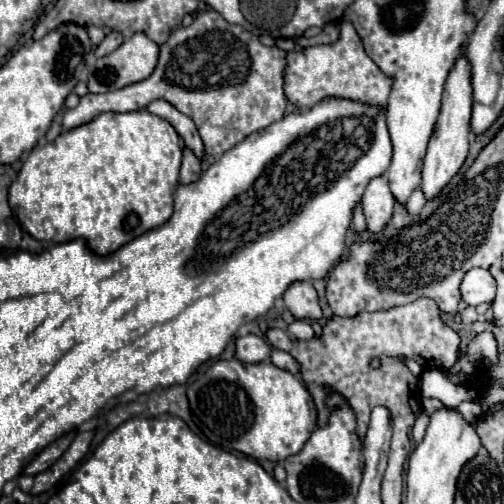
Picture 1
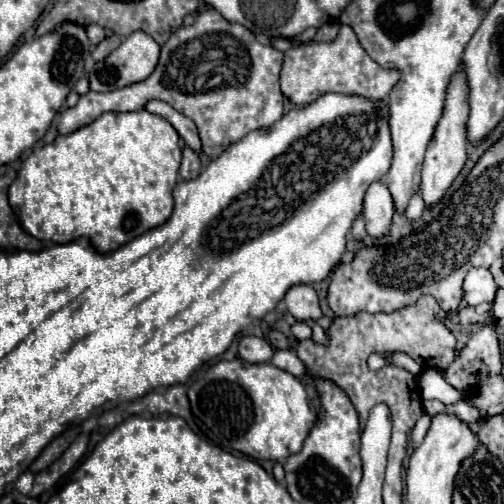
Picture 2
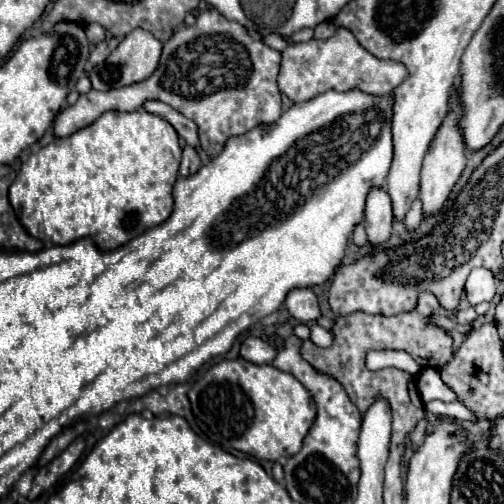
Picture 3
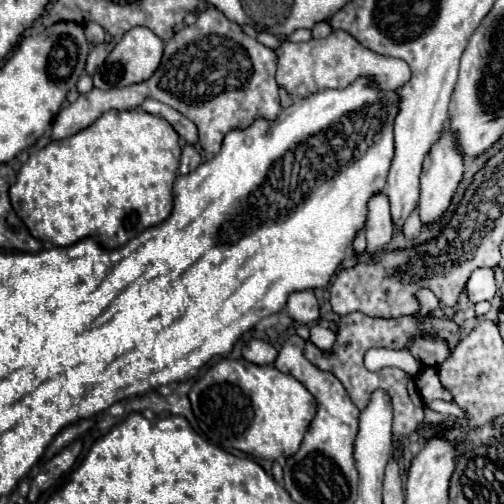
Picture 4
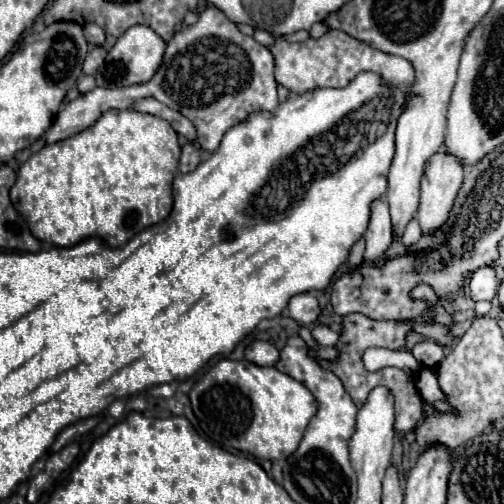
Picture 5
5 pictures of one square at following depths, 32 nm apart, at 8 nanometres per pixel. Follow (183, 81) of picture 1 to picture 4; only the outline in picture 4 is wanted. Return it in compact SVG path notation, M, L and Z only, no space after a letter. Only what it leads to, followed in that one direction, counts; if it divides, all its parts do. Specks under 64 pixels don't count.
M210 6L198 16L196 24L184 26L166 42L162 64L150 80L126 88L94 88L88 94L80 94L76 102L58 112L50 140L62 140L88 128L106 110L134 110L144 98L154 98L192 120L198 128L202 150L206 154L216 154L230 130L246 128L258 116L268 120L278 116L280 98L274 72L276 54L258 40L246 36L236 22Z

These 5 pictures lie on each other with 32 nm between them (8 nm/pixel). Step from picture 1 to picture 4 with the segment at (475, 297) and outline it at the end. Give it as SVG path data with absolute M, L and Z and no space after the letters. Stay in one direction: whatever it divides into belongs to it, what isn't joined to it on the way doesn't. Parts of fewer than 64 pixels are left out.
M476 268L466 284L470 302L482 302L492 300L496 294L496 282L494 282L494 270L492 268Z

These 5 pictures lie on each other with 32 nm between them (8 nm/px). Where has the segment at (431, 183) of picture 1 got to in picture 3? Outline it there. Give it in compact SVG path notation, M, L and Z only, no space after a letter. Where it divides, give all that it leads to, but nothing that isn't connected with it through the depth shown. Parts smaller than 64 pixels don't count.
M456 92L452 94L450 102L452 102L452 110L448 112L444 124L440 126L440 130L436 134L436 140L432 142L432 146L430 146L430 150L428 150L428 154L424 158L424 164L422 164L422 180L420 180L422 216L434 216L444 208L454 184L458 182L458 178L460 178L460 174L462 174L462 170L466 166L464 142L462 142L462 136L460 136L460 128L456 128L458 118L462 114L462 108L458 106L458 100L456 100Z

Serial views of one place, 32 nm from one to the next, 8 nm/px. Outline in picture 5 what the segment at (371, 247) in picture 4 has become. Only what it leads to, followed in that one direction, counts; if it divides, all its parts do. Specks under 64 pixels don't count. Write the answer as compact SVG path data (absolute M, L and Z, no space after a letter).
M376 200L372 204L372 216L364 240L366 240L364 262L376 264L378 260L382 260L392 242L392 222L390 222L388 204L384 200Z

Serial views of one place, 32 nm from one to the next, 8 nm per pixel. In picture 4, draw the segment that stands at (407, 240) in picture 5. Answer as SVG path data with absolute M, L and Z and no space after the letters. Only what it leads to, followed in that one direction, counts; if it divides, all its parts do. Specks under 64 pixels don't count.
M414 210L414 212L410 214L410 218L406 220L406 224L404 224L404 236L406 236L406 240L418 238L420 228L422 228L422 224L420 224L420 218L418 218L418 210Z

